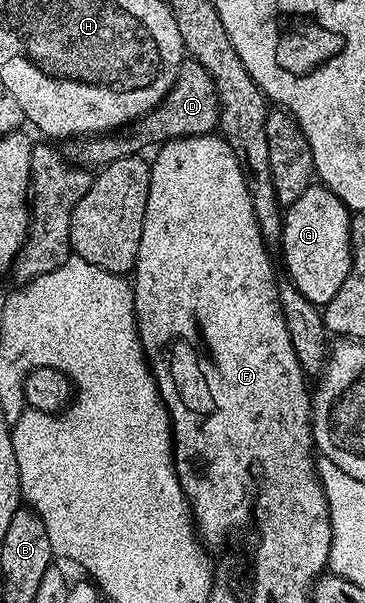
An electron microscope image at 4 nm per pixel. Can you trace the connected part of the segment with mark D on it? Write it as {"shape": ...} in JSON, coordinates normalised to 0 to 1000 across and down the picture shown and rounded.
{"shape":[[[507,95],[504,103],[488,113],[488,126],[477,133],[466,153],[411,187],[395,191],[389,199],[375,199],[318,221],[288,219],[260,226],[195,231],[192,242],[197,242],[200,255],[195,255],[195,260],[233,279],[282,279],[312,265],[334,265],[337,262],[381,257],[386,252],[395,252],[384,249],[400,247],[403,242],[419,240],[416,244],[425,244],[430,239],[466,235],[474,229],[518,229],[532,222],[584,221],[600,207],[603,174],[597,172],[597,153],[586,146],[586,133],[575,126],[575,119],[564,119],[564,113],[553,113],[553,106],[542,106],[526,96]]]}

